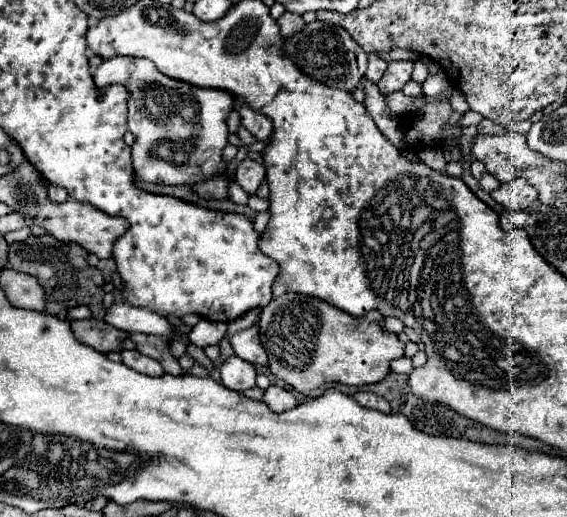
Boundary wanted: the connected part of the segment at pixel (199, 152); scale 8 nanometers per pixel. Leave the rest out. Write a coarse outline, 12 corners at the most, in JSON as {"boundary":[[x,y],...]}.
{"boundary":[[104,59],[128,89],[138,179],[194,185],[224,173],[230,91]]}

